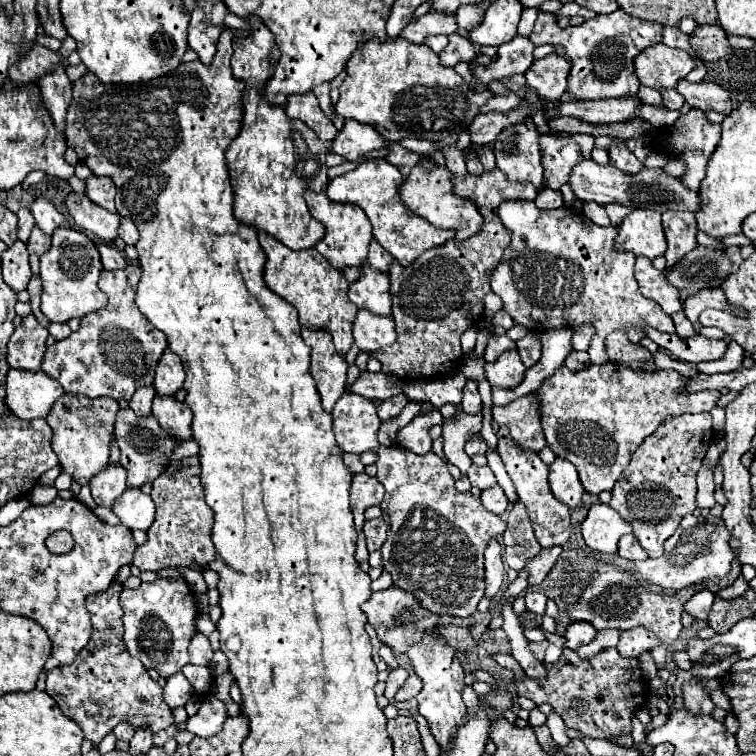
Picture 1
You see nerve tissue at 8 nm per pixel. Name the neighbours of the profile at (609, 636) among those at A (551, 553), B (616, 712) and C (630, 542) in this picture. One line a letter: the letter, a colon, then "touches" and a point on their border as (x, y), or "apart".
A: apart
B: touches (595, 653)
C: apart

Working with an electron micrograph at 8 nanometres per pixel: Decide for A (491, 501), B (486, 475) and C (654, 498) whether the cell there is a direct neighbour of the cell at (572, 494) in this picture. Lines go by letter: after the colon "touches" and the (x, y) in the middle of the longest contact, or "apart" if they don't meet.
A: apart
B: apart
C: apart

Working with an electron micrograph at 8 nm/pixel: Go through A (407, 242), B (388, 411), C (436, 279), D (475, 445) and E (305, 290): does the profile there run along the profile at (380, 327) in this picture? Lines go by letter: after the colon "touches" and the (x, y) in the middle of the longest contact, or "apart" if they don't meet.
A: apart
B: apart
C: touches (395, 332)
D: apart
E: touches (352, 324)

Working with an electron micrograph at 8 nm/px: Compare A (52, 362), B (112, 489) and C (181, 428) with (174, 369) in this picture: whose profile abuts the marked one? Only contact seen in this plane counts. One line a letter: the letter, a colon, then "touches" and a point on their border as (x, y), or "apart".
A: touches (156, 365)
B: apart
C: touches (164, 395)

